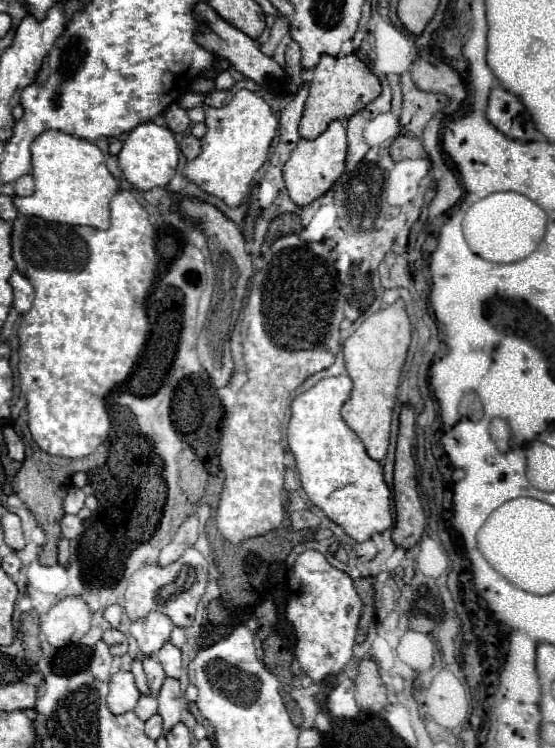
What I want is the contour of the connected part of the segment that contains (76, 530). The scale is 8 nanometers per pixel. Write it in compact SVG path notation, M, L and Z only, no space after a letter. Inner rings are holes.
M65 515L61 519L61 529L65 539L79 539L83 535L83 521L77 515Z

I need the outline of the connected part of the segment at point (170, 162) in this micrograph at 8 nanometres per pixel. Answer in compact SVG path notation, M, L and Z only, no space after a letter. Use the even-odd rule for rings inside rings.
M139 123L123 143L121 153L117 155L123 177L139 191L149 191L153 187L165 187L175 175L179 161L179 145L169 127L157 123Z

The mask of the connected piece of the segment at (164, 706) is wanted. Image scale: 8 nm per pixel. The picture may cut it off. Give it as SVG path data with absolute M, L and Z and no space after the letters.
M165 677L163 687L159 691L159 697L157 697L157 703L159 703L159 715L163 717L163 727L165 727L165 731L169 731L179 721L179 713L181 713L179 679Z

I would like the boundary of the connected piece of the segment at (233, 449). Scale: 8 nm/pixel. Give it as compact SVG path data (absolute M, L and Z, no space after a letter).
M299 235L279 237L271 249L263 255L261 269L251 279L251 293L243 309L241 337L243 337L243 359L247 365L247 383L237 395L237 403L231 407L225 419L223 435L219 441L219 461L225 473L225 483L219 495L217 527L221 535L239 543L249 537L279 529L283 521L283 475L285 475L285 449L281 445L281 423L291 399L291 393L311 375L331 367L335 355L341 349L339 325L345 319L347 299L341 293L339 273L331 249L321 243L307 243Z

